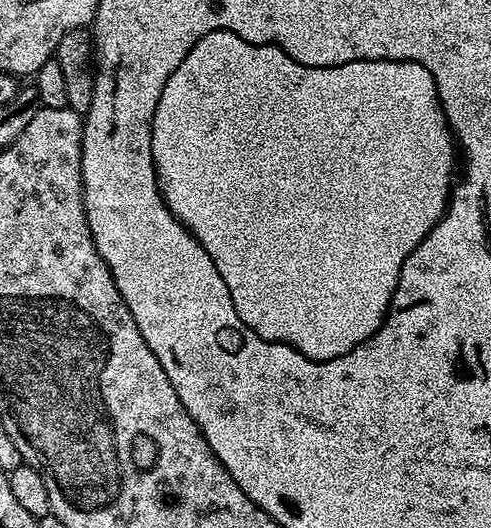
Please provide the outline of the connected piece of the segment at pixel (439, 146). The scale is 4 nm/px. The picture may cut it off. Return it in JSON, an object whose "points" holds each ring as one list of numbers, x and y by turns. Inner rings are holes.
{"points":[[232,31,205,33,199,38,197,45,193,45,193,49,189,49,189,53,185,53,185,61,181,61,181,65,177,65,177,69,173,69,173,73,169,73,169,81,165,81,165,89,161,89,161,97,157,101,157,109,153,113,151,152,155,162,155,176,159,178,159,191,167,202,167,208,203,246,205,253,209,253,213,265,217,265,217,273,221,273,221,281,225,281,225,289,233,301,233,309,237,309,237,317,241,317,241,321,245,321,248,332,254,338,256,335,259,338,256,340,262,341,264,344,286,345,290,350,301,353,301,357,312,359,318,363,337,361,337,357,345,357,345,353,362,347,368,339,373,338,381,329,383,320,387,317,387,312,391,310,391,296,395,294,401,277,401,269,405,265,409,253,413,253,413,249,417,249,417,245,421,245,423,238,439,224,439,218,447,211,453,190,451,174,454,171,456,174,457,171,457,143,452,136,450,125,447,124,447,118,437,93,437,85,433,81,429,69,425,69,425,65,410,63,404,59,358,59,357,61,342,63,336,67,310,67,293,61,293,57,286,55,279,47,250,43,241,37,237,37,237,33]]}

